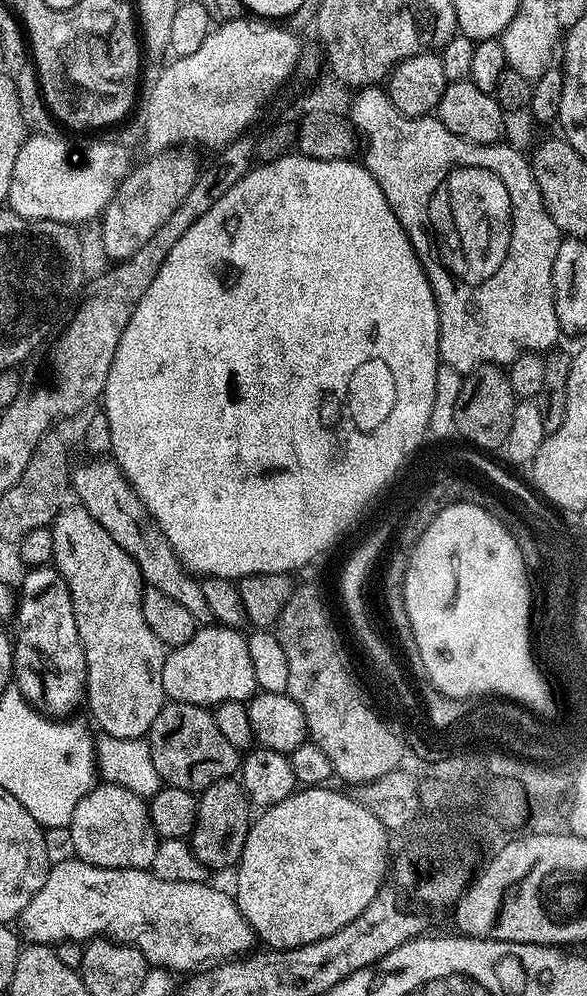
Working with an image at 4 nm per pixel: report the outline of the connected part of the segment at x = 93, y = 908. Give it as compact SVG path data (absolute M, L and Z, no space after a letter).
M69 858L69 860L60 860L51 865L48 869L48 877L38 890L38 894L34 894L34 898L30 898L30 902L20 911L18 917L19 931L23 933L27 939L34 944L46 944L55 946L61 942L87 942L100 937L108 937L119 943L128 944L148 959L149 965L173 970L175 973L197 969L199 966L207 965L209 962L220 962L225 958L236 958L241 954L247 953L248 948L254 941L254 933L252 927L246 922L246 918L242 914L242 910L238 910L235 899L231 895L228 896L220 888L211 888L208 882L170 882L166 878L158 878L153 872L147 868L103 868L102 866L94 866L87 864L84 860Z

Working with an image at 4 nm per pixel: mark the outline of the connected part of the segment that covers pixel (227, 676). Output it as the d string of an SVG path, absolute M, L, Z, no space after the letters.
M215 622L197 627L190 642L182 642L165 655L162 686L165 697L177 704L215 706L231 700L251 700L258 689L247 635L241 629Z

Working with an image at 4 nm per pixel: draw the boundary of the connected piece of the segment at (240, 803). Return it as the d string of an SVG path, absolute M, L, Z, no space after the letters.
M227 776L199 793L196 801L196 825L192 827L190 843L192 853L210 870L228 868L239 864L242 846L250 827L250 805L239 779Z

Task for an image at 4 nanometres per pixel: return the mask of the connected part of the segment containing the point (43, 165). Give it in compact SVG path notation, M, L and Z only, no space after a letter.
M29 135L22 150L18 150L7 207L28 220L53 220L73 226L80 226L83 220L95 221L114 198L134 160L120 144L68 149L62 137L52 135Z

